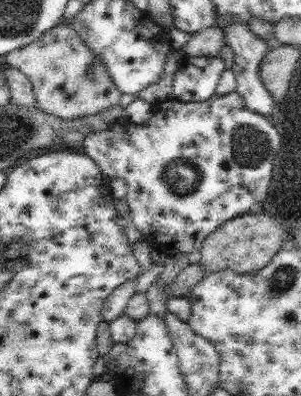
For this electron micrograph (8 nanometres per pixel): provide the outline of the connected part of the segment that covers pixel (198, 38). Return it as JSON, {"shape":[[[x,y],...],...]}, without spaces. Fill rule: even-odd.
{"shape":[[[207,27],[197,33],[191,33],[190,40],[183,45],[181,52],[191,57],[219,57],[226,44],[226,37],[221,28]]]}

